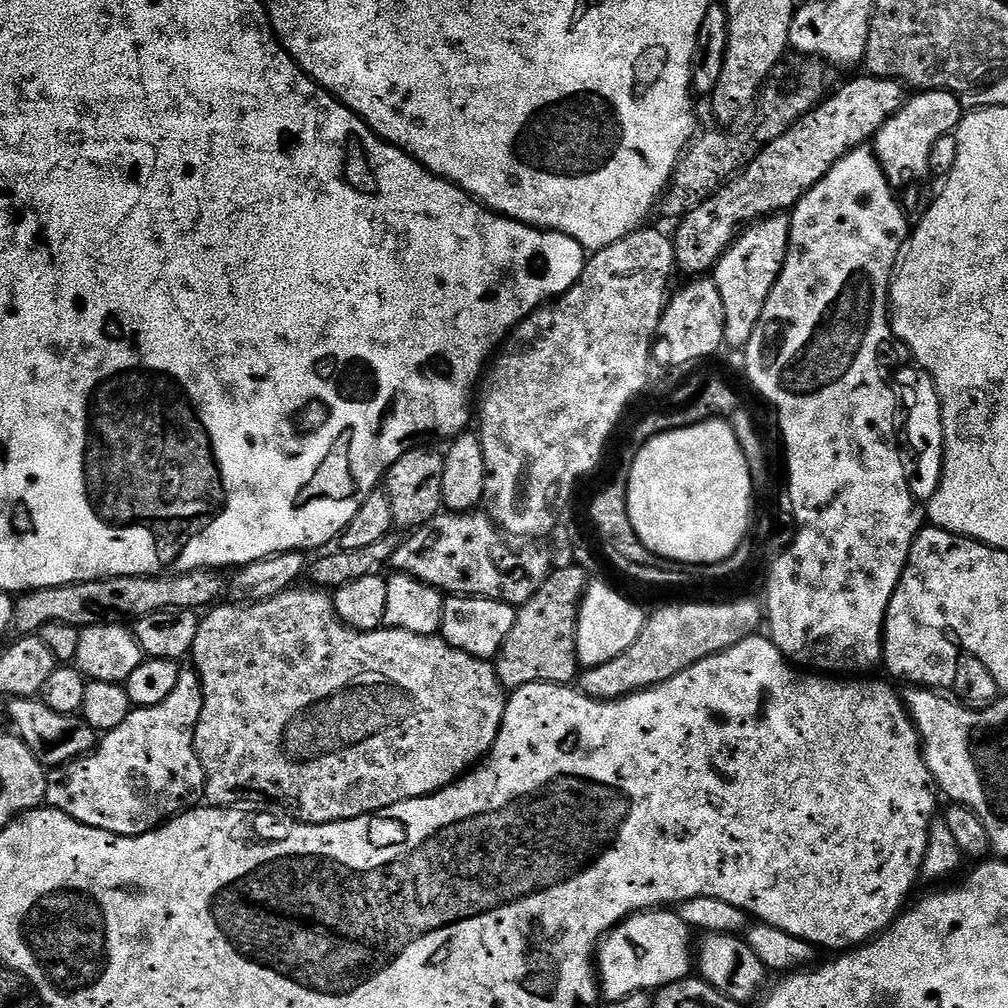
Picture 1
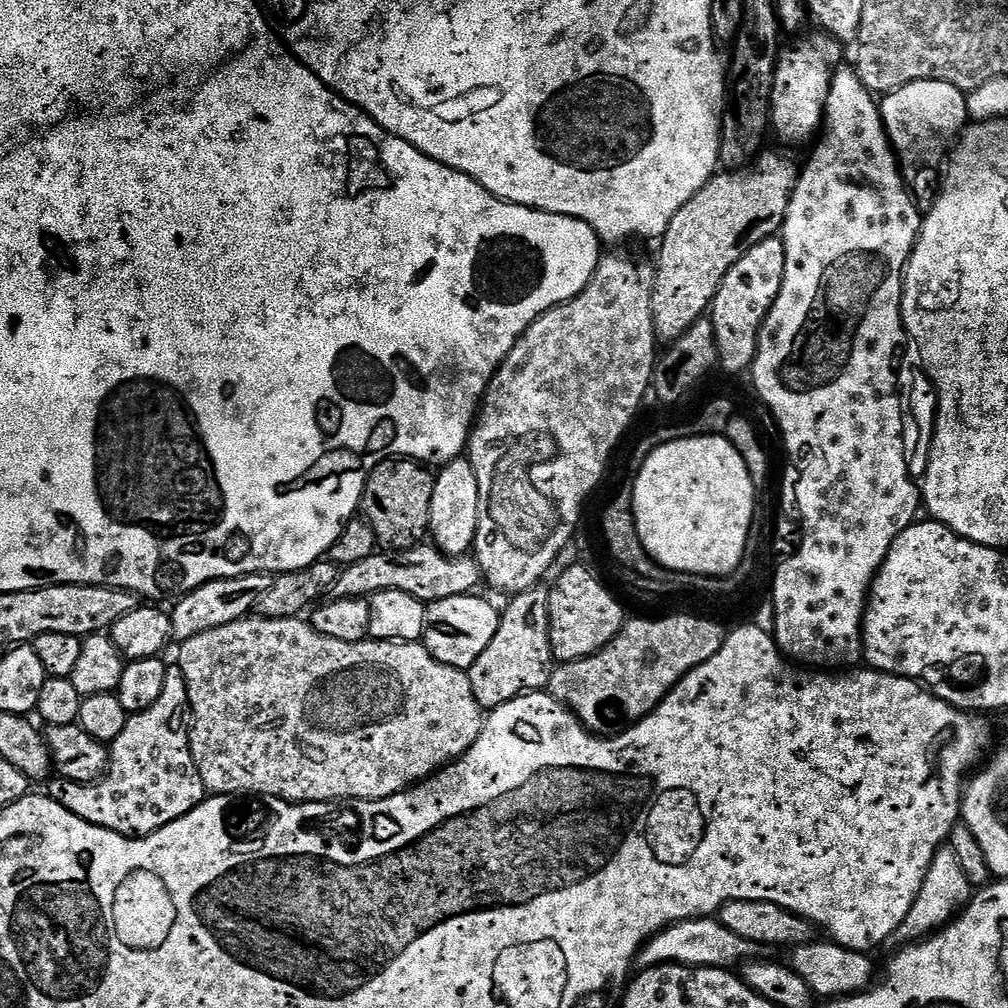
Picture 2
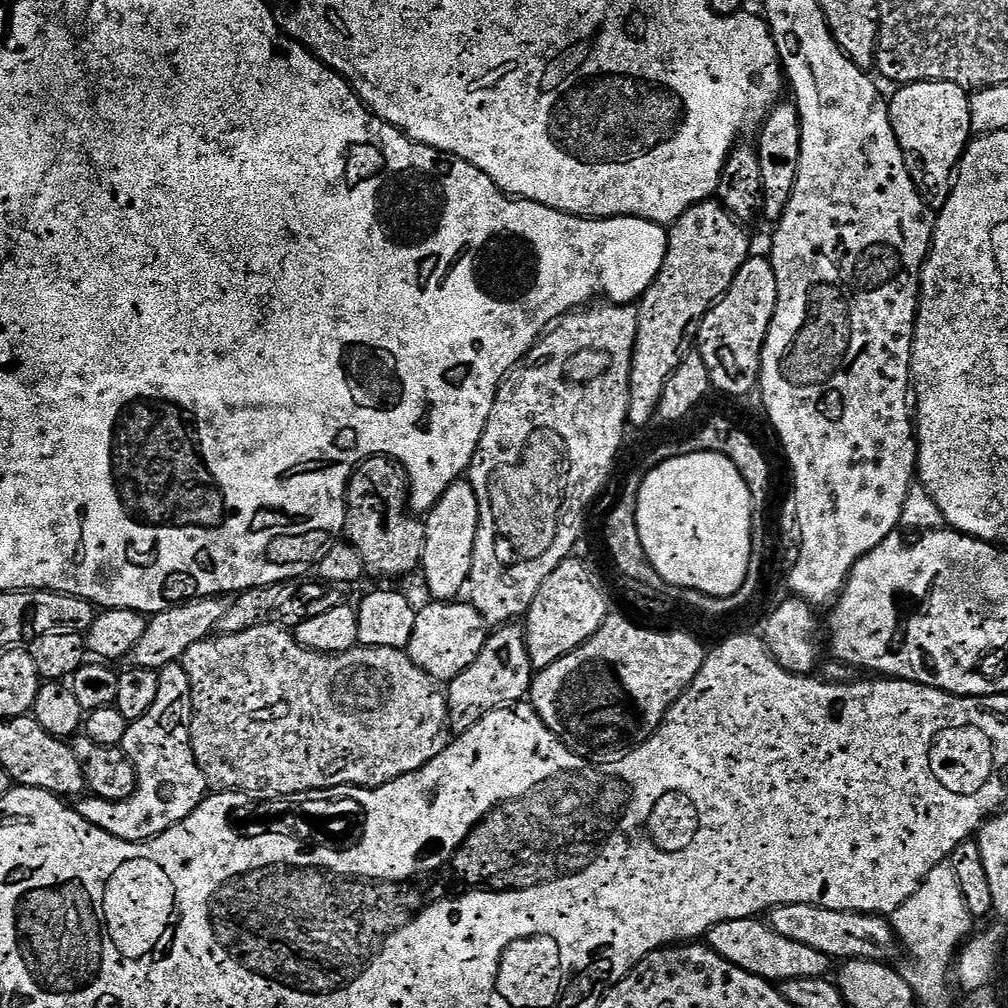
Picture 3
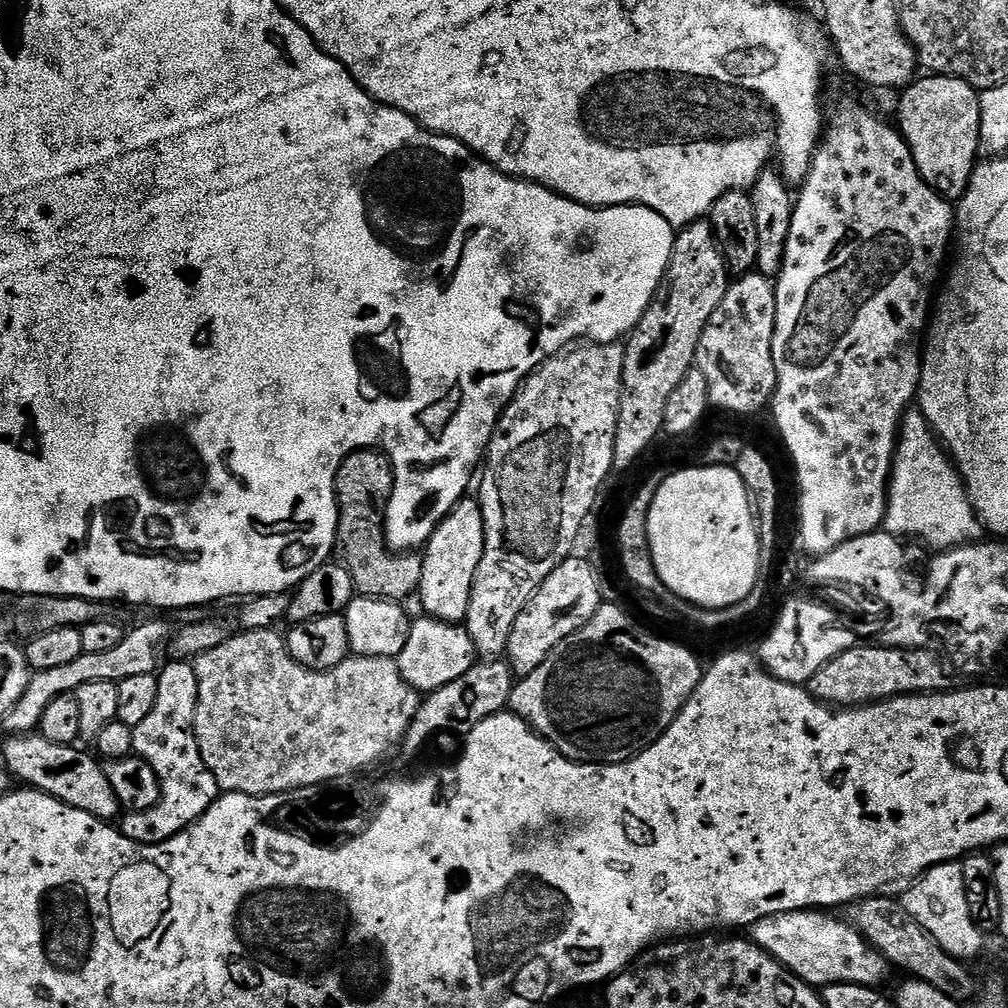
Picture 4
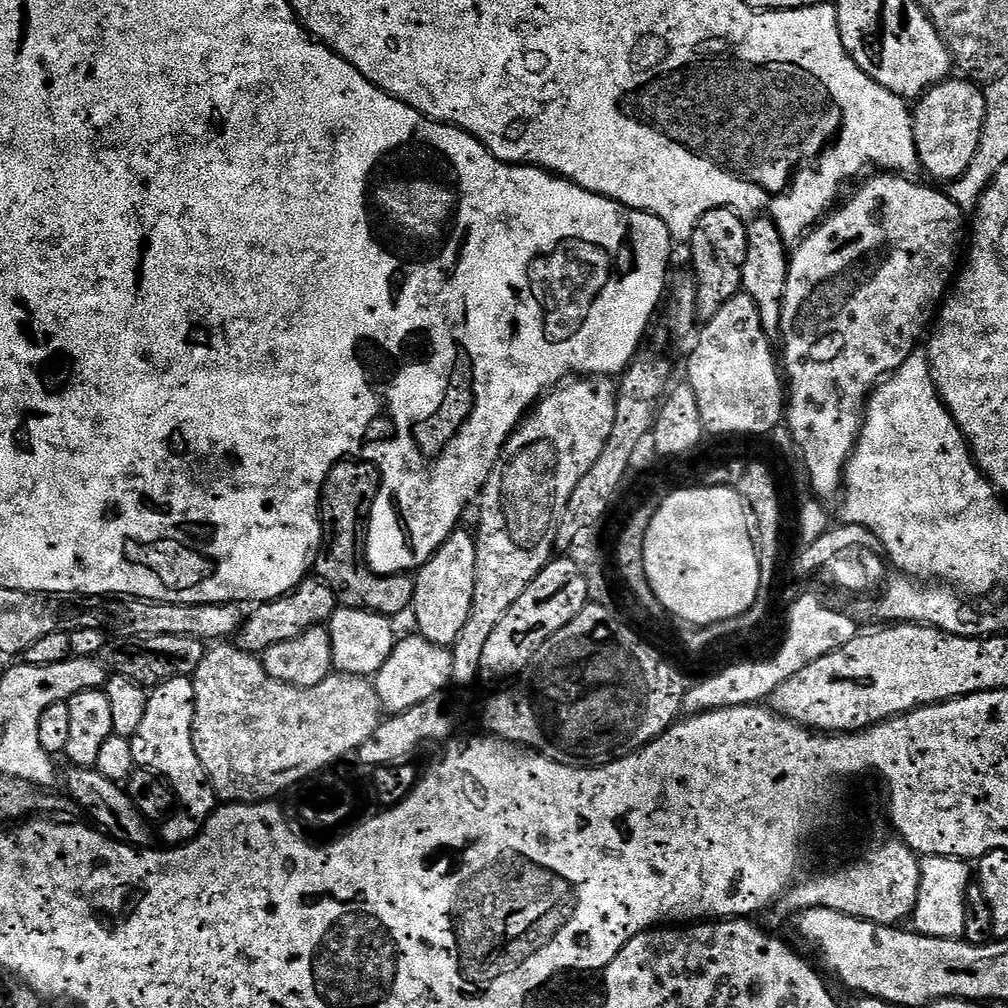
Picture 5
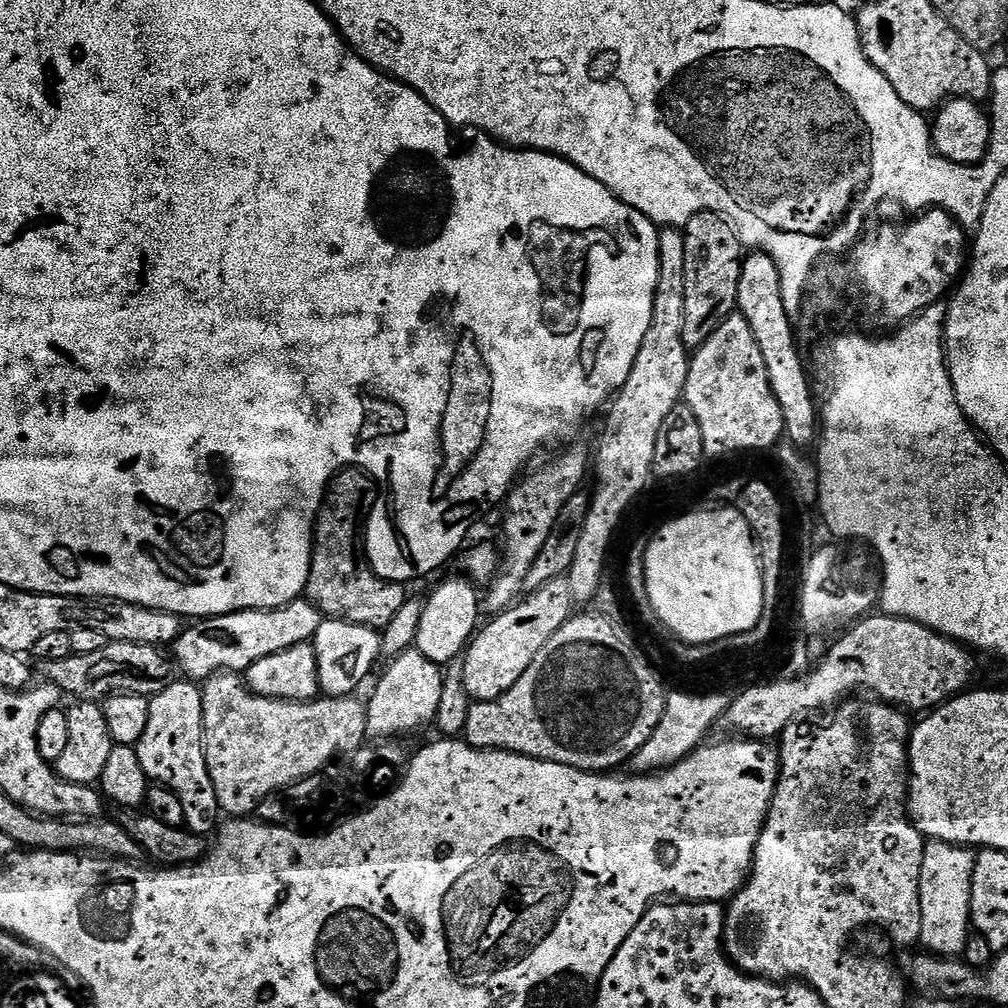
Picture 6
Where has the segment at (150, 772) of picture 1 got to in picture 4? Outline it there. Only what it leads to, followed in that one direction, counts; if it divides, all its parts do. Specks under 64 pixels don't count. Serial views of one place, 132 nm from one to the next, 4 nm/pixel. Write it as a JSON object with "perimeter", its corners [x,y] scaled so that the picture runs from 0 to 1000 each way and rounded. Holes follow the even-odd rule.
{"perimeter":[[[187,657],[170,658],[158,664],[157,692],[153,695],[153,704],[149,704],[144,714],[131,723],[132,747],[152,762],[160,780],[159,795],[151,803],[124,809],[118,814],[117,823],[134,837],[160,837],[173,831],[197,813],[219,789],[212,768],[208,768],[208,764],[204,764],[204,756],[200,756],[192,728],[196,696],[194,664]]]}

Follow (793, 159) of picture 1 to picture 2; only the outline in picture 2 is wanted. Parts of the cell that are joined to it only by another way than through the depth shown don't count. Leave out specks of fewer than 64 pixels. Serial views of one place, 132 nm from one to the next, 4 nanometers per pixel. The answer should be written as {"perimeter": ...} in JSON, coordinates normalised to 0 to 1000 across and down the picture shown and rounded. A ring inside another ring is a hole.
{"perimeter":[[[774,151],[753,152],[749,160],[750,168],[739,165],[733,169],[718,169],[706,176],[669,212],[661,232],[654,239],[655,255],[649,258],[649,292],[647,293],[647,318],[652,338],[666,339],[672,337],[688,319],[692,319],[705,307],[706,297],[712,292],[720,272],[724,272],[724,264],[736,256],[752,240],[763,238],[778,225],[778,217],[784,204],[786,189],[792,178],[792,163]]]}

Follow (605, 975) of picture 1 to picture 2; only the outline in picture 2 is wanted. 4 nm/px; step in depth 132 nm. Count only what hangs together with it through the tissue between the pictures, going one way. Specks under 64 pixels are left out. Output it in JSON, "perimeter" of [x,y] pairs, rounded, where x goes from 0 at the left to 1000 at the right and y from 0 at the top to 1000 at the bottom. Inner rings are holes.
{"perimeter":[[[695,911],[692,913],[674,913],[664,921],[658,921],[650,929],[644,929],[635,941],[633,956],[636,961],[652,960],[654,956],[681,956],[684,960],[721,960],[733,957],[751,947],[752,938],[732,931],[732,927],[720,923],[713,912]]]}

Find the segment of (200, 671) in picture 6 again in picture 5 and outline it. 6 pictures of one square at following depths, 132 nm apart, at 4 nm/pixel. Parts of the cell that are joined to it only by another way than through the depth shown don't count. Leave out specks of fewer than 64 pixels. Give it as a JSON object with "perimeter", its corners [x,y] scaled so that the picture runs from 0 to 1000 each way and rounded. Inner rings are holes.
{"perimeter":[[[303,573],[282,591],[255,599],[243,610],[236,628],[236,642],[242,647],[260,649],[268,641],[276,641],[276,637],[288,637],[288,633],[296,633],[296,629],[304,625],[324,620],[334,602],[335,596],[331,585],[327,585],[323,577],[315,573]]]}

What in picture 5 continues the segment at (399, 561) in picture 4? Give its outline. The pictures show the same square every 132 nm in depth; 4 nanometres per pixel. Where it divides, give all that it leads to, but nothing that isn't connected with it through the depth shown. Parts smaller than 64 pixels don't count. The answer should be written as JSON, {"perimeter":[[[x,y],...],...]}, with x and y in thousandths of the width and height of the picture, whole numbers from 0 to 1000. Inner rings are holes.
{"perimeter":[[[342,454],[333,460],[323,474],[321,484],[317,487],[317,524],[321,528],[321,535],[317,538],[317,548],[313,551],[312,561],[313,570],[327,585],[331,585],[334,596],[342,603],[361,603],[365,607],[374,607],[386,613],[394,613],[400,607],[404,608],[409,602],[412,574],[408,570],[376,571],[370,567],[363,555],[363,529],[367,524],[367,513],[373,492],[377,488],[377,468],[368,456],[356,454]]]}

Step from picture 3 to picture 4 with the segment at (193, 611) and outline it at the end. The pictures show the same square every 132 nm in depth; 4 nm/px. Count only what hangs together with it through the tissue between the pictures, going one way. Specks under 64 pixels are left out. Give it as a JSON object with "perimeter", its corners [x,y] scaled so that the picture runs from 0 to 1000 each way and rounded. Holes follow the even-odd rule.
{"perimeter":[[[147,615],[144,619],[139,619],[135,624],[124,626],[121,637],[117,637],[117,641],[113,641],[113,645],[105,645],[101,649],[83,648],[82,651],[73,653],[73,657],[68,657],[66,661],[57,661],[55,665],[42,665],[35,668],[29,674],[28,683],[24,687],[24,690],[13,700],[9,706],[6,715],[7,721],[12,721],[11,725],[16,728],[28,728],[33,724],[39,723],[40,713],[42,712],[42,704],[46,704],[46,700],[50,700],[50,696],[59,690],[66,690],[74,687],[75,683],[89,677],[109,677],[114,680],[125,673],[133,673],[133,669],[152,669],[156,666],[157,658],[155,654],[159,651],[159,642],[166,640],[169,635],[169,623],[167,627],[167,619],[163,615]]]}

